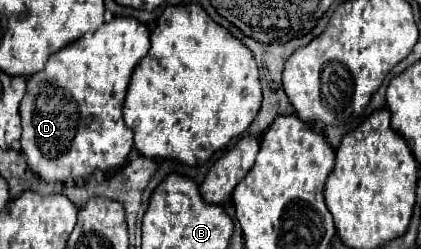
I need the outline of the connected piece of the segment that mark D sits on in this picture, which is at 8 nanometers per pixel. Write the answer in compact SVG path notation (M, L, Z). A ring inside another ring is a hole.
M115 17L111 23L101 25L97 33L84 35L83 39L73 41L63 51L51 55L45 69L27 79L27 93L21 101L21 151L33 173L47 183L65 183L69 179L83 179L95 169L117 169L127 161L127 155L133 149L133 131L125 125L121 109L133 69L147 55L147 51L147 27L133 17Z

